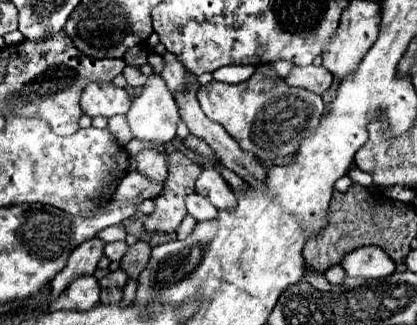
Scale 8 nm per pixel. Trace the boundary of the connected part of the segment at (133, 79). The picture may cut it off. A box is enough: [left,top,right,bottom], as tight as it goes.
[123,67,147,87]

